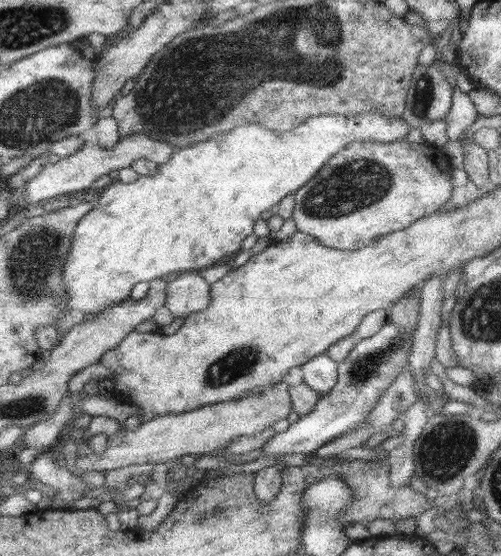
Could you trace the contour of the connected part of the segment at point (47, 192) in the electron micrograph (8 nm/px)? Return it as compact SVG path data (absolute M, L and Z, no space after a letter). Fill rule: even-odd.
M129 134L120 138L115 146L111 149L100 147L93 143L90 139L83 144L81 149L69 155L67 158L49 158L43 166L42 172L38 173L34 178L26 182L25 194L23 194L23 202L25 204L34 204L35 202L51 202L53 198L65 196L69 192L79 192L91 188L91 184L101 176L109 174L111 170L127 169L139 159L147 159L155 164L163 164L169 161L169 157L173 155L176 148L161 142L161 140L153 140L145 134Z

